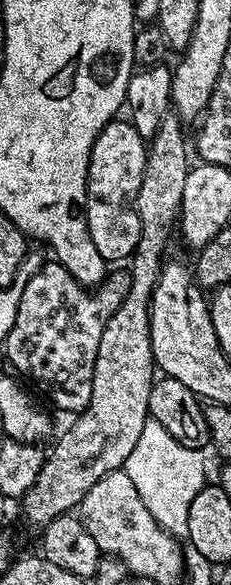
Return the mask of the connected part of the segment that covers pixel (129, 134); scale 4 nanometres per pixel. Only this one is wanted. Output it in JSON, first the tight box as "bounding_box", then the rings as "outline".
{"bounding_box":[85,118,147,262],"outline":[[[114,118],[110,124],[103,126],[99,138],[95,138],[95,146],[91,146],[85,217],[91,230],[91,242],[95,242],[106,262],[128,261],[137,248],[141,229],[137,199],[139,186],[143,186],[146,147],[147,141],[125,118]]]}

